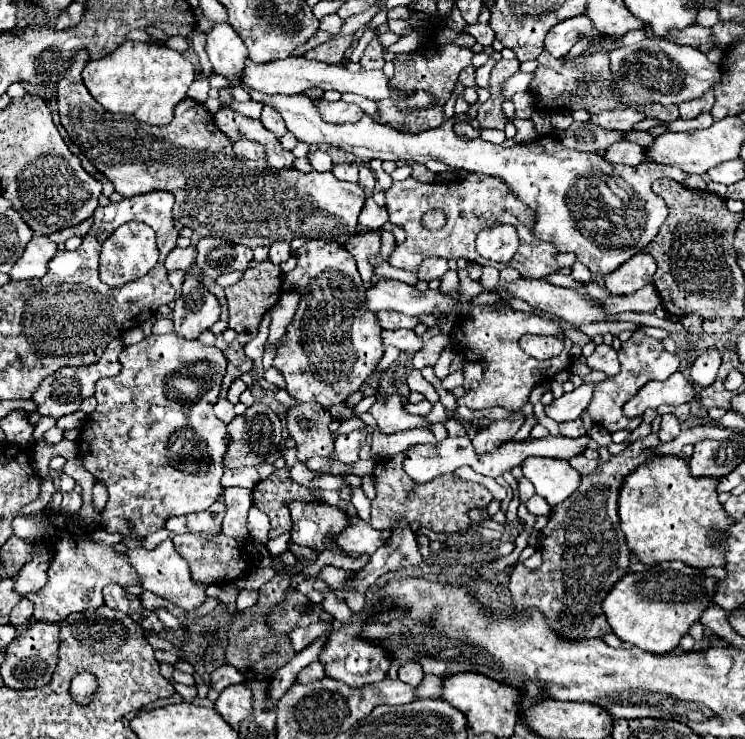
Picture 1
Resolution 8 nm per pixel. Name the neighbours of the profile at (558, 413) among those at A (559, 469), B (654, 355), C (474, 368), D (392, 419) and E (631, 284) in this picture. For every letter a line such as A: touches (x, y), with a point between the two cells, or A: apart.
A: apart
B: touches (591, 398)
C: apart
D: apart
E: apart

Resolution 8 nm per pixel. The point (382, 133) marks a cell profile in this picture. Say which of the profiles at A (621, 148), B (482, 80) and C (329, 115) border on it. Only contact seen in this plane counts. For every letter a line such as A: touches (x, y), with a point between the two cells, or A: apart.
A: touches (622, 163)
B: apart
C: touches (332, 122)

